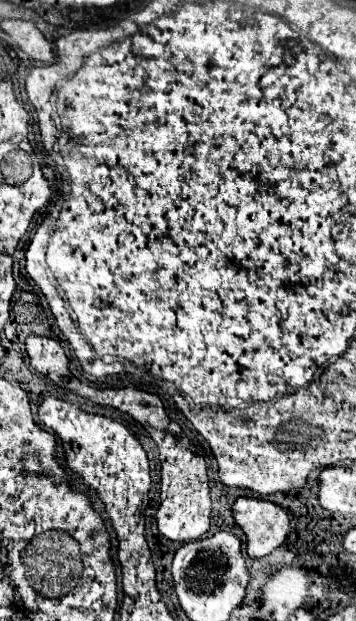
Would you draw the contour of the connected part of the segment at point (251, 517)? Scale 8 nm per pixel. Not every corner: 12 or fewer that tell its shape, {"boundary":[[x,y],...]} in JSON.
{"boundary":[[237,498],[233,518],[247,554],[263,558],[289,534],[289,514],[261,498]]}

